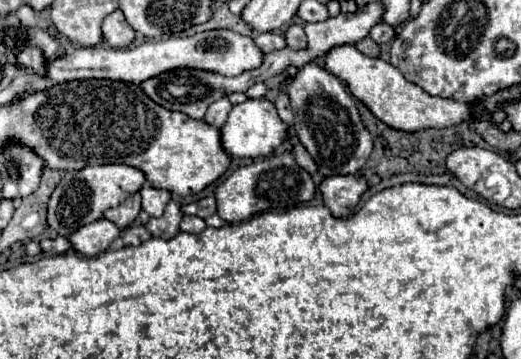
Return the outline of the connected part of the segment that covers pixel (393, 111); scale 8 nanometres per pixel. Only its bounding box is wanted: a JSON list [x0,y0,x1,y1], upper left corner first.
[325,45,471,131]

